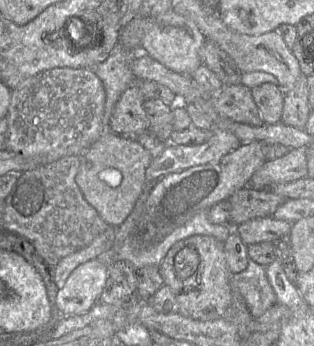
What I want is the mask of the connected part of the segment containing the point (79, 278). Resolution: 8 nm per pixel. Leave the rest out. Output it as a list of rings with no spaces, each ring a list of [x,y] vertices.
[[[98,259],[78,266],[57,292],[58,313],[72,316],[88,312],[98,302],[107,276],[108,268]]]

